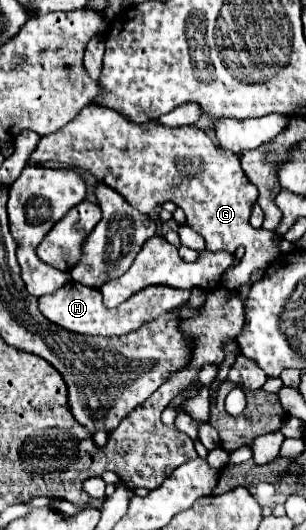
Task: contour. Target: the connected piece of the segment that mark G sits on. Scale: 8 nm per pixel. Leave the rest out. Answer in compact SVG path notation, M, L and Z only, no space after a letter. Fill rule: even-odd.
M89 105L73 121L61 127L61 131L41 137L37 149L29 157L31 165L39 161L61 161L67 165L79 165L83 169L89 169L101 183L121 193L127 199L127 203L135 207L139 213L151 213L157 205L165 201L173 201L185 211L187 225L205 239L207 251L223 249L235 253L235 249L243 245L247 249L249 273L253 269L265 269L277 255L280 255L281 241L273 231L253 229L249 225L251 205L255 203L255 187L245 177L237 155L215 147L215 143L195 125L183 125L177 129L157 125L153 121L143 125L131 125L115 109Z

